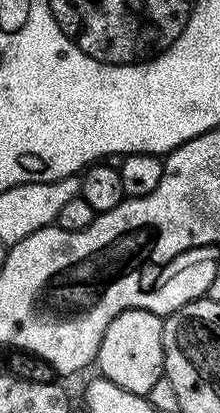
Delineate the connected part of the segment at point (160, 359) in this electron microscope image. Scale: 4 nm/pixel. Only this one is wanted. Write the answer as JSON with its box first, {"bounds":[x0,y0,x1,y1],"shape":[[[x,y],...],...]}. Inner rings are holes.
{"bounds":[94,311,164,397],"shape":[[[122,311],[106,327],[106,335],[102,335],[102,343],[98,347],[98,355],[94,362],[99,376],[110,383],[122,387],[122,391],[130,391],[139,397],[148,397],[156,384],[161,384],[164,377],[164,348],[162,347],[163,320],[150,311]]]}

